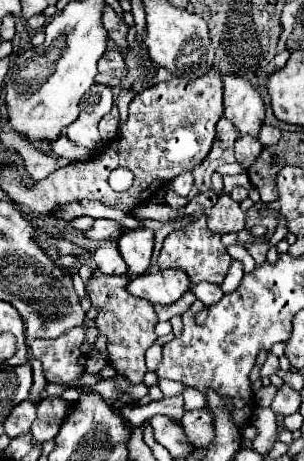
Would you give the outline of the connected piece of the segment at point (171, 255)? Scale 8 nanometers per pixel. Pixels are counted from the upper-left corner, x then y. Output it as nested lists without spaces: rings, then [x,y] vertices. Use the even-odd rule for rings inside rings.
[[[201,215],[193,221],[189,221],[185,227],[169,233],[165,237],[163,249],[159,253],[159,267],[161,269],[169,269],[169,267],[179,267],[189,275],[189,281],[201,283],[201,281],[211,281],[211,283],[221,283],[223,277],[227,275],[227,269],[231,265],[231,257],[225,251],[221,237],[217,237],[217,233],[209,233],[207,227],[207,217]]]

